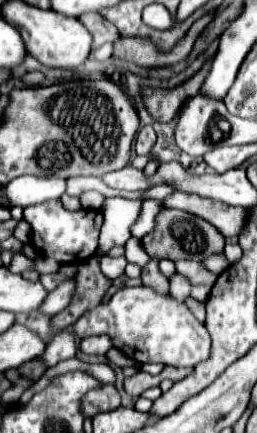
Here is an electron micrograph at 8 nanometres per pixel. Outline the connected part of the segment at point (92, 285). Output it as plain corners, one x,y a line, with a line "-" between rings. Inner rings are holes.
94,254
92,258
88,258
86,262
80,264
78,276
76,276
76,292
72,296
72,302
66,306
66,310
52,316
52,320
50,320
52,330
58,332
66,326
72,326
86,310
94,308
104,298
104,294
112,282
100,274
98,256
100,254

